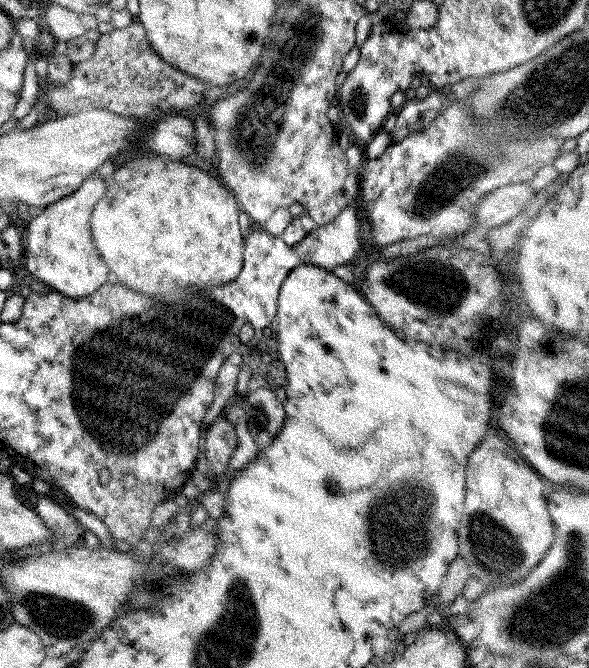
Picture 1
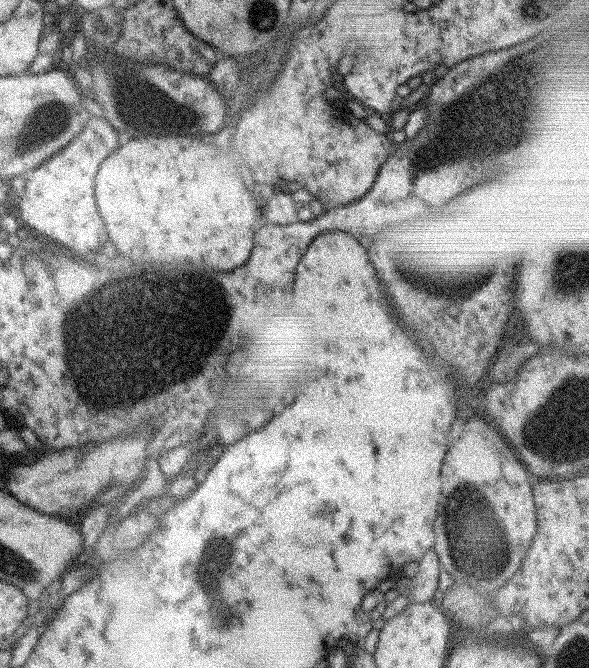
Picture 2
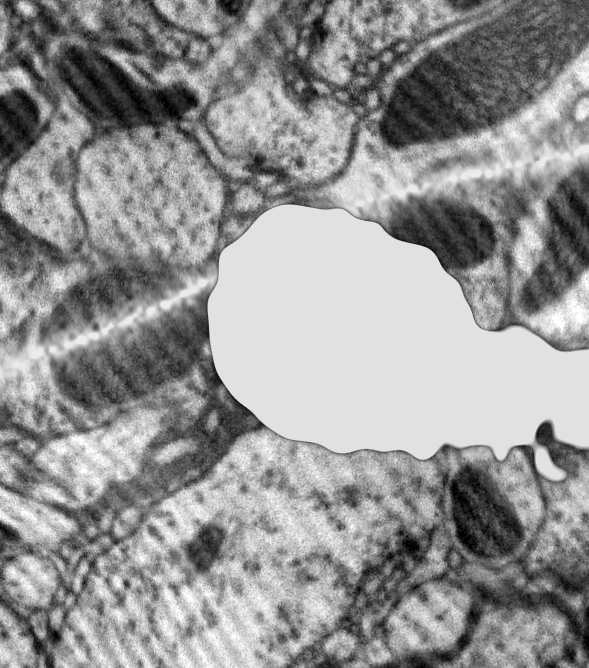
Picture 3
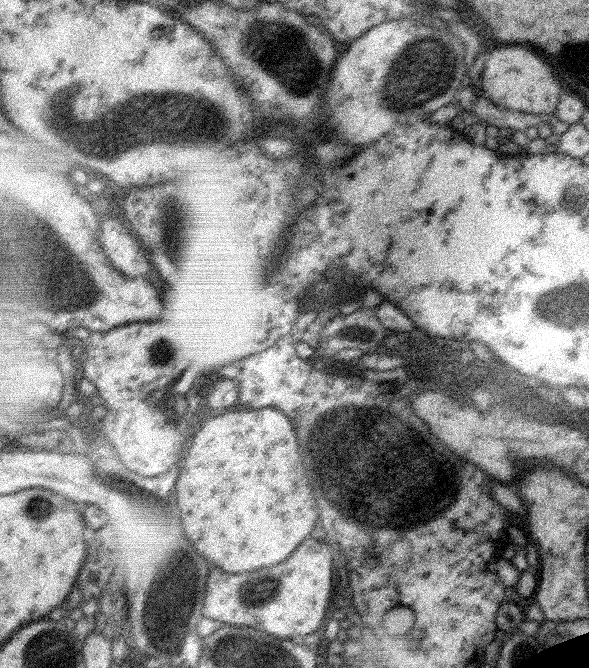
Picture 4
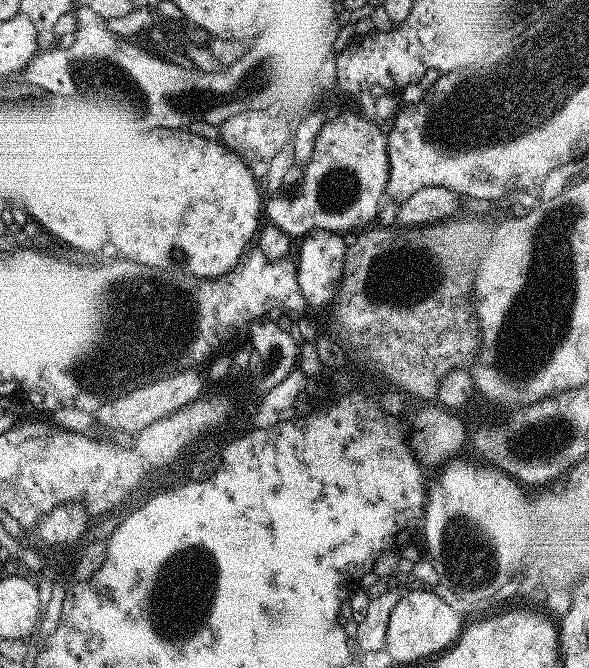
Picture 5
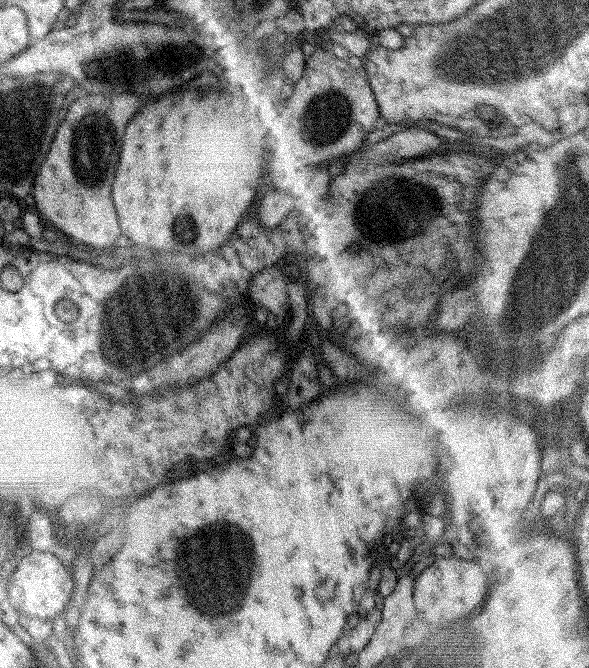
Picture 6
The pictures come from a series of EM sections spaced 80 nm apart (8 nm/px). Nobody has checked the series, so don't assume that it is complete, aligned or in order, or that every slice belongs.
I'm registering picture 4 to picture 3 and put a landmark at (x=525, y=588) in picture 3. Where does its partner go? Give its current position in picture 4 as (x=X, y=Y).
(x=467, y=13)

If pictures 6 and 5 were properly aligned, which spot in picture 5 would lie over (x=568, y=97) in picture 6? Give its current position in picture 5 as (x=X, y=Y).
(x=559, y=151)

